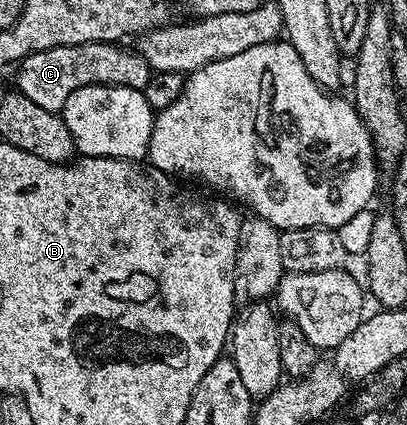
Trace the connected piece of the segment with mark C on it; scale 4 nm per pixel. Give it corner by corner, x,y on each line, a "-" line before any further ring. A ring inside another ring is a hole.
88,42
78,46
56,46
22,58
17,70
16,89
27,100
35,100
39,108
56,114
64,111
67,96
88,86
126,86
144,91
153,79
154,71
136,49
115,42

